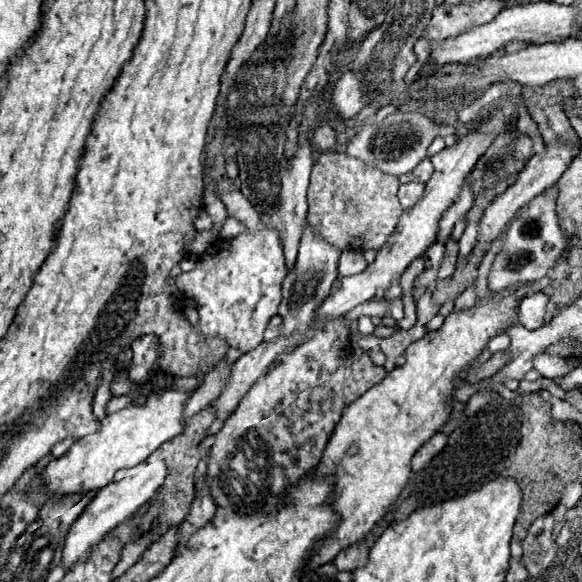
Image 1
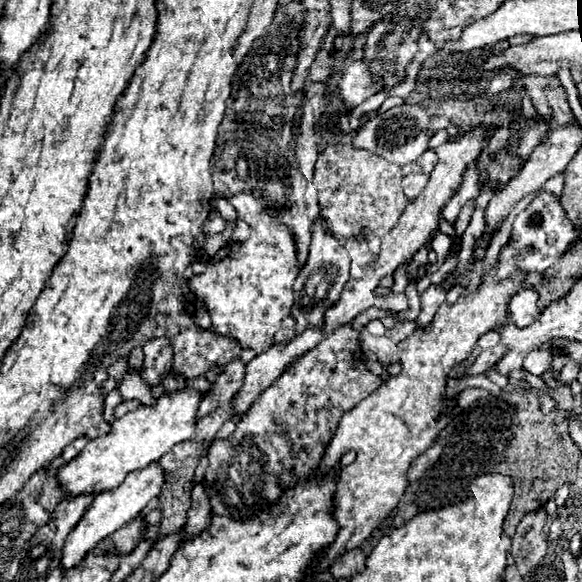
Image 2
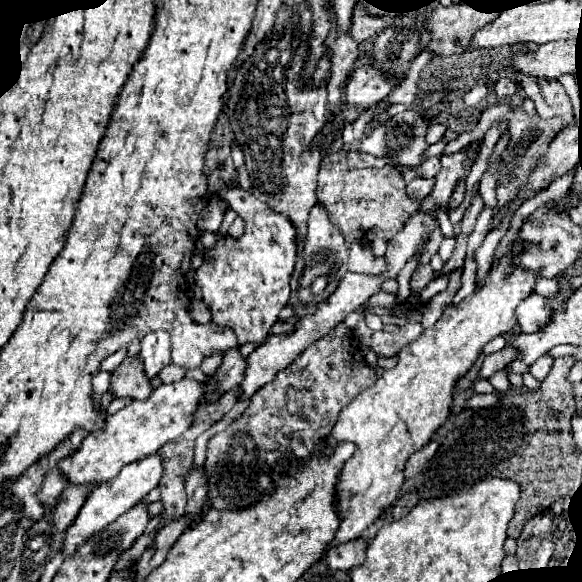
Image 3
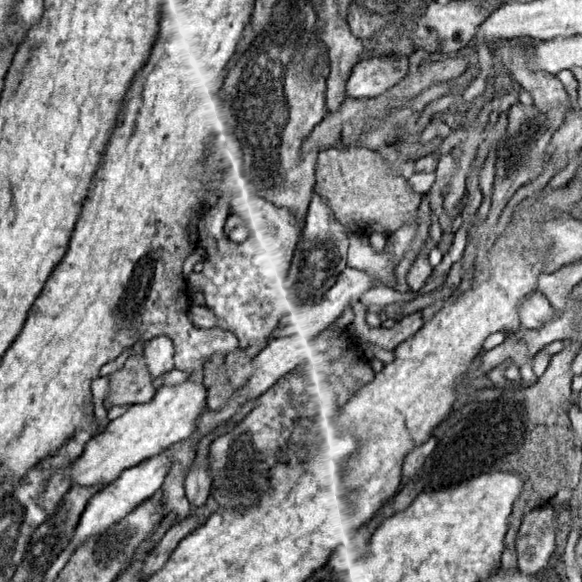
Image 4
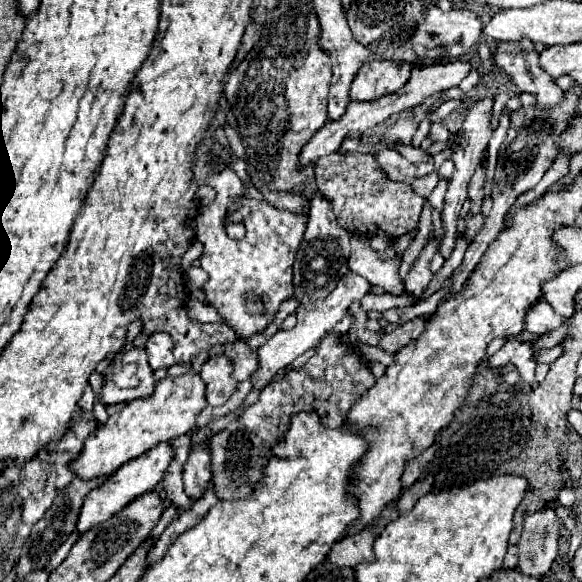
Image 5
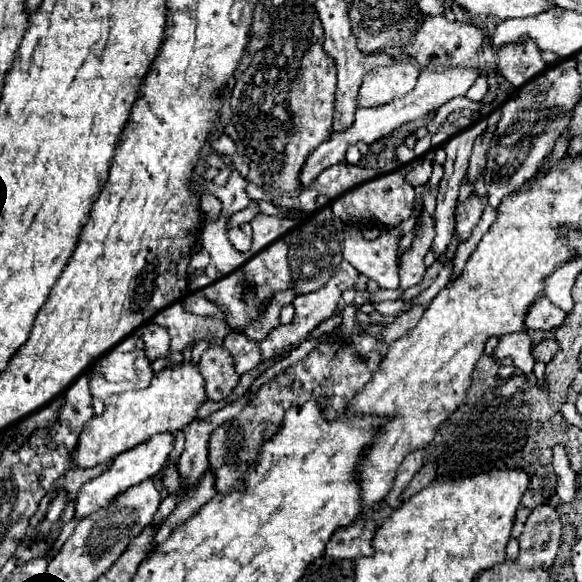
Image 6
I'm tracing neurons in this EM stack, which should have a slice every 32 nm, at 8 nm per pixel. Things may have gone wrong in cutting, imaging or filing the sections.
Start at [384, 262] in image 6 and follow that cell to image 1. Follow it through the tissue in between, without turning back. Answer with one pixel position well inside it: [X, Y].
[352, 261]

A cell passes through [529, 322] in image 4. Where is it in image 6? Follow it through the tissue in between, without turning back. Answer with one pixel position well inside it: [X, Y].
[545, 317]

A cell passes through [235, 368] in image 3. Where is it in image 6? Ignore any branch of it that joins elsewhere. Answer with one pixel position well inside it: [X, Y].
[248, 354]

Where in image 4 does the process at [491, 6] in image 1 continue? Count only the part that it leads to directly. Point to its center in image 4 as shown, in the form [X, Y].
[443, 29]

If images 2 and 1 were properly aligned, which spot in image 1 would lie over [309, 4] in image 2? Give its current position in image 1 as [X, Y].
[305, 13]

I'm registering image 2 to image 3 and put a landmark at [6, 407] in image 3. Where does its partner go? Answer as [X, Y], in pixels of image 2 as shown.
[10, 413]

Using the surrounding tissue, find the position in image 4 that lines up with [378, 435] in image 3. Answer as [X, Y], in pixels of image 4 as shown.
[377, 430]

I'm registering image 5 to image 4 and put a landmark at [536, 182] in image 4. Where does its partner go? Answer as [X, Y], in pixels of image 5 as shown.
[537, 187]

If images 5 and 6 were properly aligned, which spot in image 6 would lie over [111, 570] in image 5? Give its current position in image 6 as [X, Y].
[107, 564]

